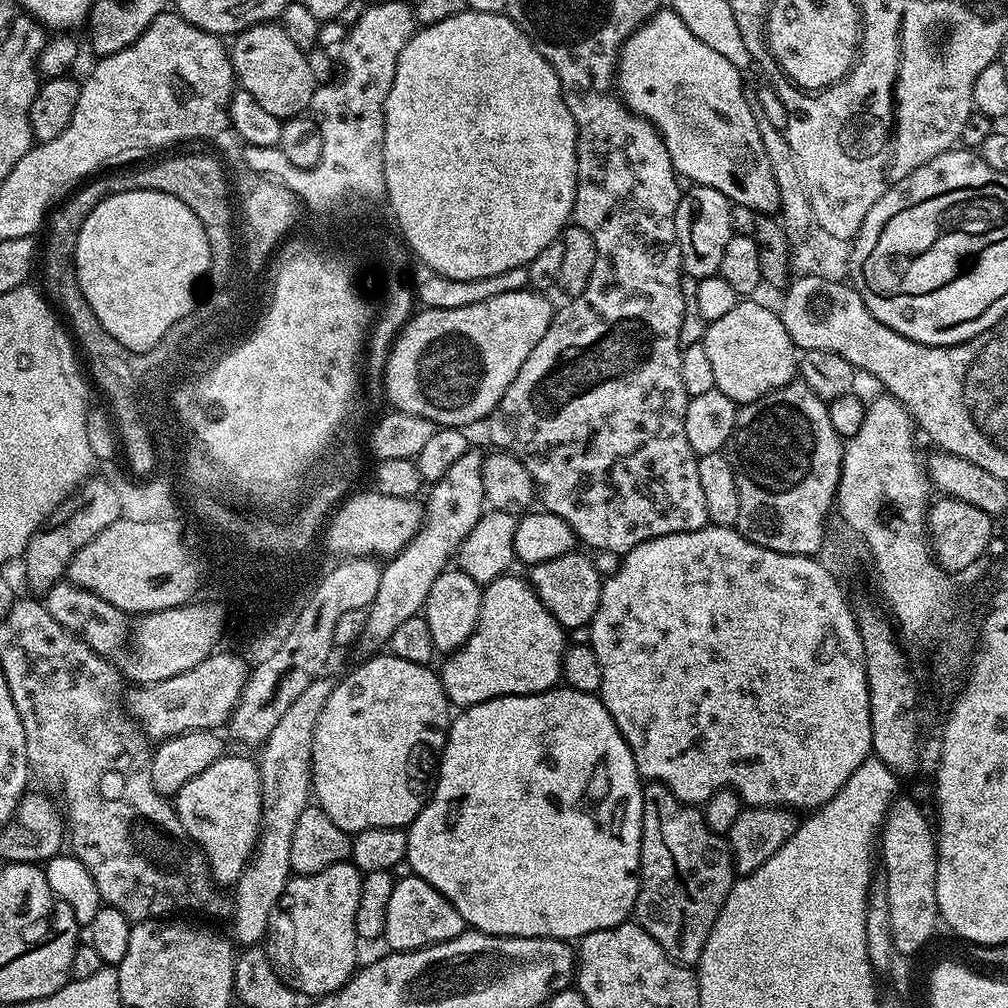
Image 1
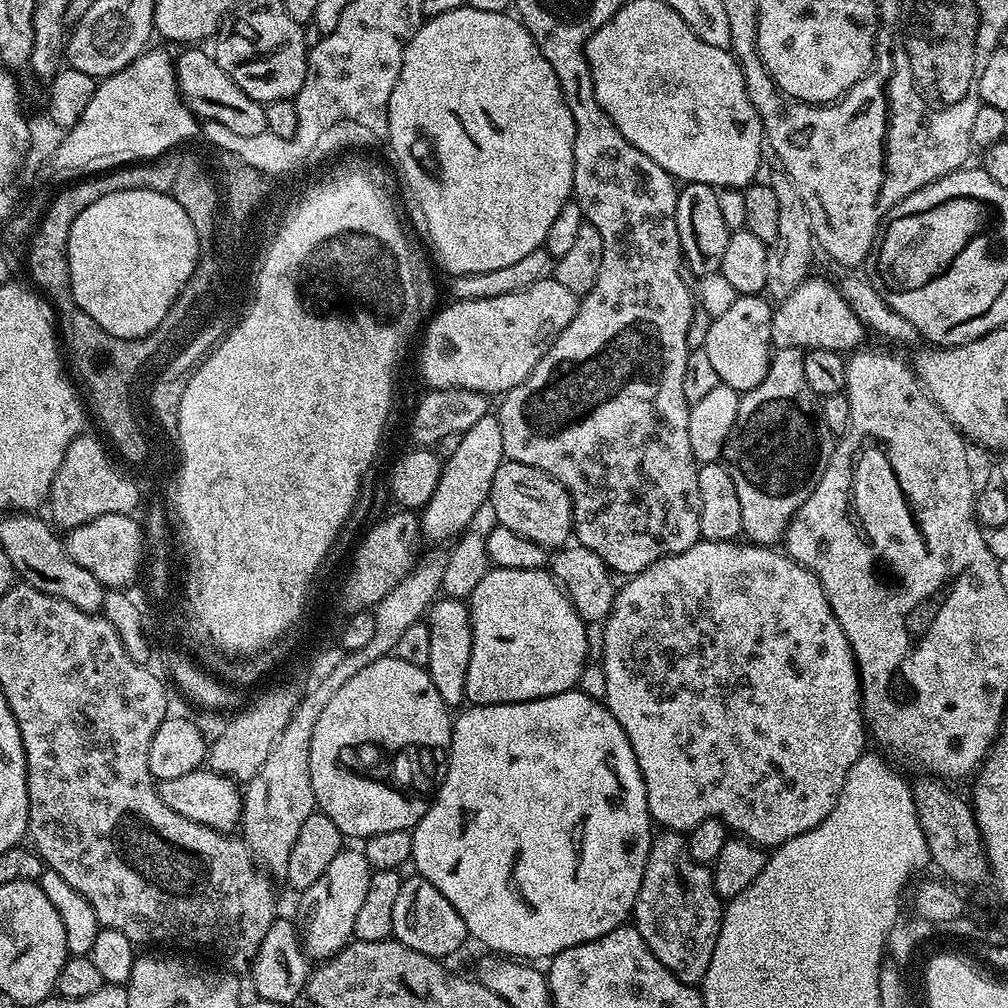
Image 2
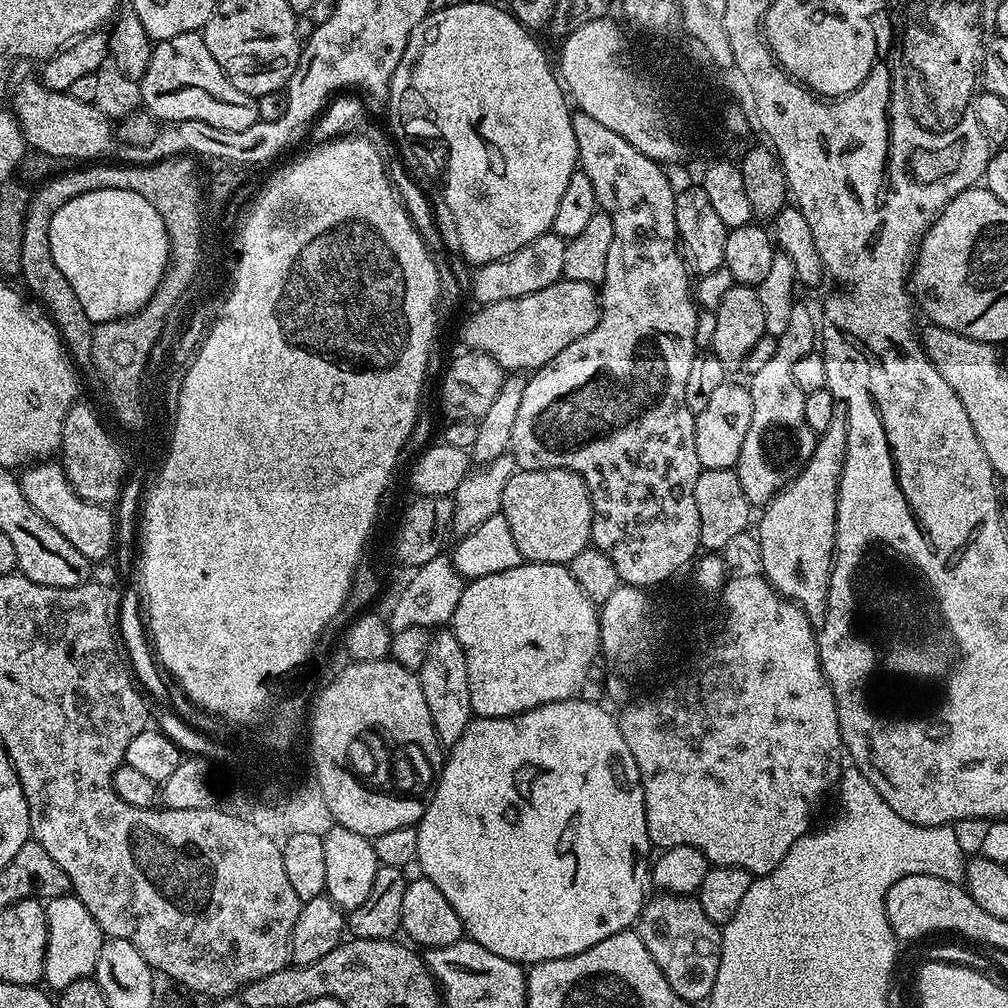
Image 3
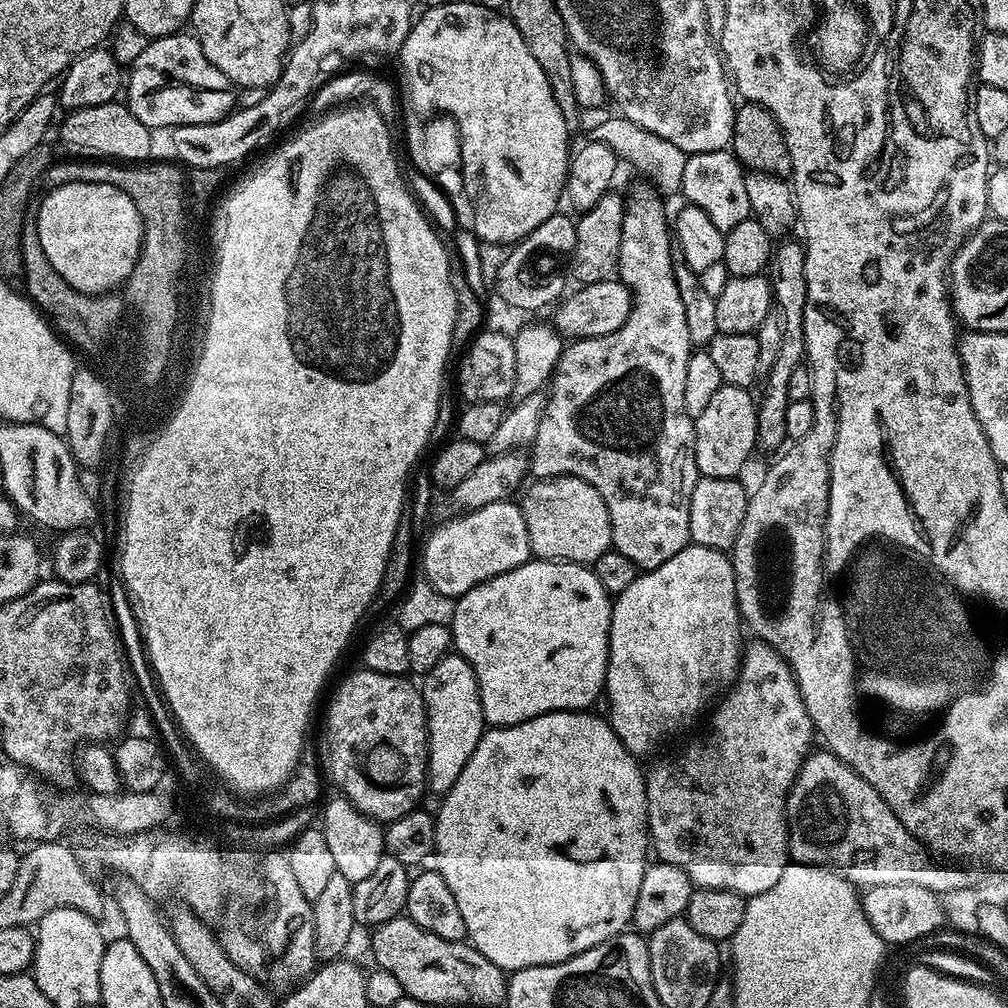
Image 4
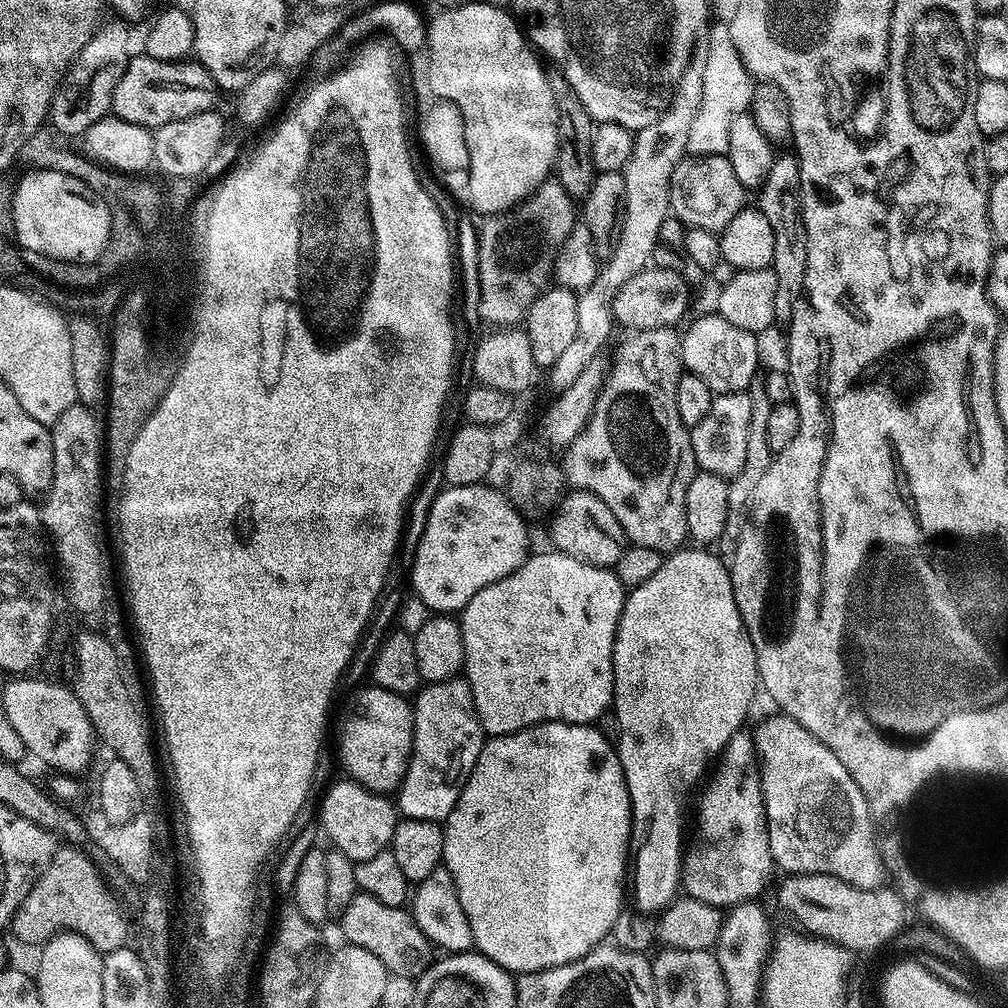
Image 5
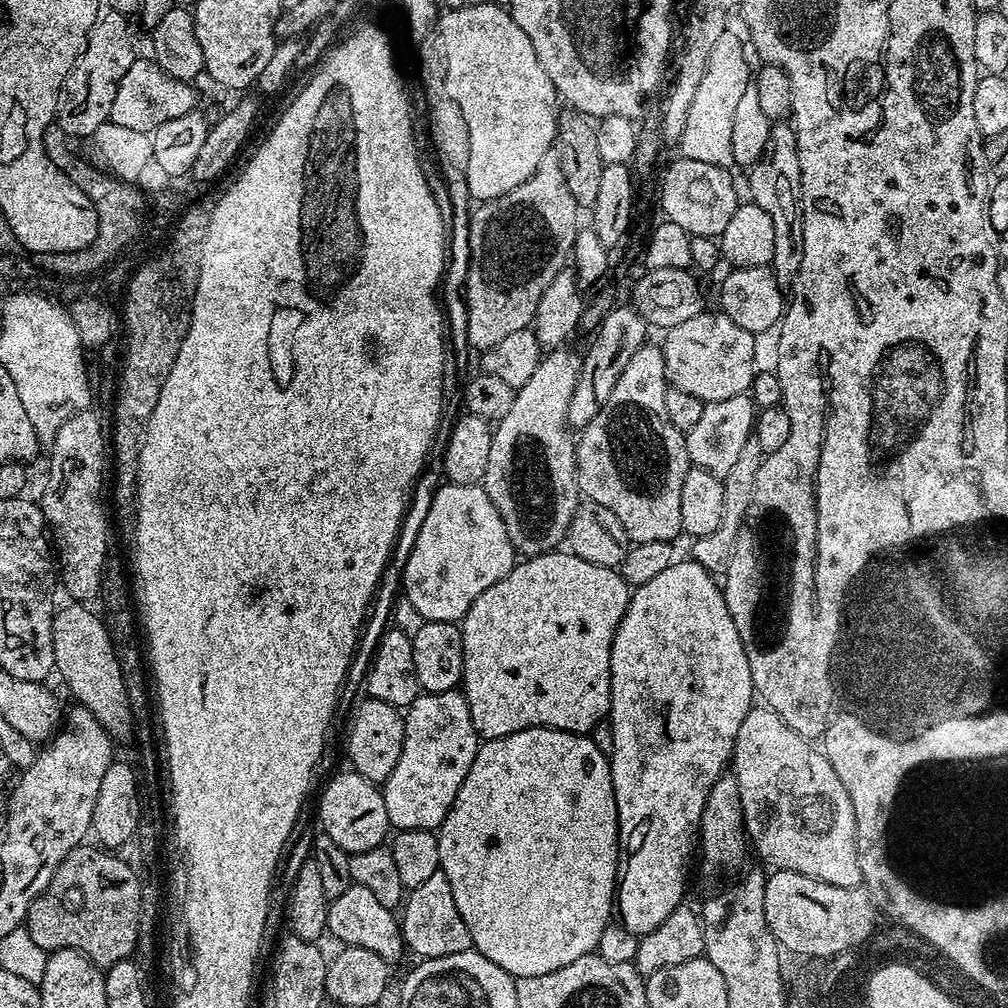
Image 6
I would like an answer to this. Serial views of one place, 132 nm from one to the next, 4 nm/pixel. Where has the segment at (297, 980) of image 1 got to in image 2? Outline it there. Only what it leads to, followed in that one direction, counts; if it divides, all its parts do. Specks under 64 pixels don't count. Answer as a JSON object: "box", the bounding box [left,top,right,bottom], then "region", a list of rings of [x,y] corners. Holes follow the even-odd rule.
{"box":[298,850,372,962],"region":[[[342,850],[334,862],[299,897],[300,920],[298,919],[298,931],[302,937],[305,952],[313,961],[323,962],[329,960],[334,954],[341,952],[353,939],[354,918],[366,899],[366,890],[370,887],[372,867],[366,862],[363,851],[348,852]]]}

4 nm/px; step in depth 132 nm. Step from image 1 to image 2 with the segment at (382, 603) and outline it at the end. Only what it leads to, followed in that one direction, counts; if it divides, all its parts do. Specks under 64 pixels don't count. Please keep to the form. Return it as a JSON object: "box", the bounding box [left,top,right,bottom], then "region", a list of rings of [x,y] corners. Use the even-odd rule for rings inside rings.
{"box":[420,414,505,541],"region":[[[489,414],[478,418],[478,422],[474,422],[474,426],[460,436],[458,450],[454,450],[454,454],[443,461],[434,498],[430,498],[430,502],[422,509],[420,527],[425,541],[451,541],[471,525],[468,523],[479,514],[480,507],[488,504],[494,474],[505,458],[499,415]]]}

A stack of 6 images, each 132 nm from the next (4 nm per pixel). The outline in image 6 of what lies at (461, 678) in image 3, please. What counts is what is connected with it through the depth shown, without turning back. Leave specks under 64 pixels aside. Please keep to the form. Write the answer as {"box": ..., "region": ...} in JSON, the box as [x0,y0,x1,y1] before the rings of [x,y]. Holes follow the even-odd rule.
{"box":[382,691,477,830],"region":[[[463,691],[424,692],[417,696],[414,703],[408,705],[404,716],[404,753],[398,758],[398,766],[394,766],[390,778],[382,785],[389,825],[396,830],[439,829],[458,794],[458,786],[462,786],[474,762],[477,747],[476,727],[472,725],[470,706]]]}

